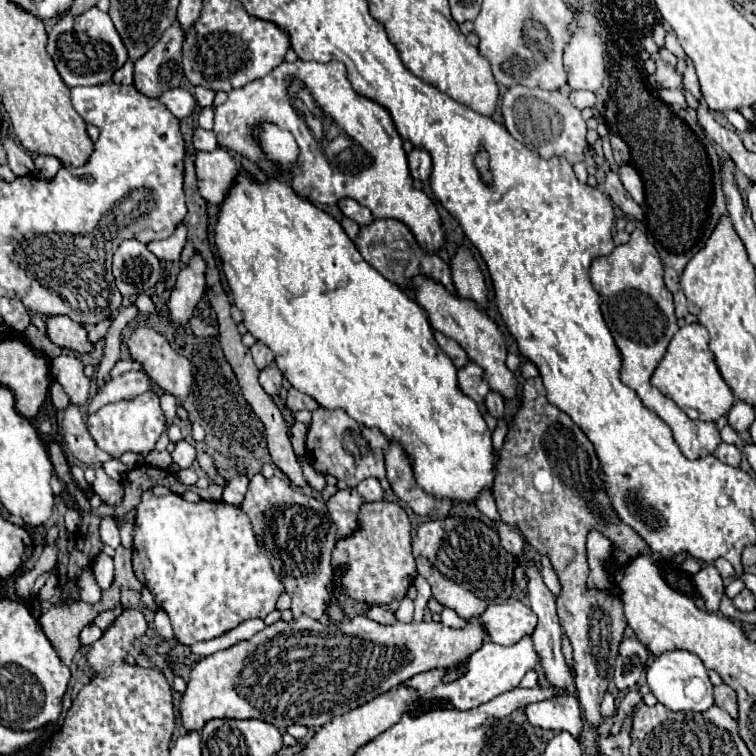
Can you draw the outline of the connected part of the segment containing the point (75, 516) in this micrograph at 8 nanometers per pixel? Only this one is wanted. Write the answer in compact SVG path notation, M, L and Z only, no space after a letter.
M70 508L65 515L65 527L68 532L76 532L81 520L80 512L77 509Z

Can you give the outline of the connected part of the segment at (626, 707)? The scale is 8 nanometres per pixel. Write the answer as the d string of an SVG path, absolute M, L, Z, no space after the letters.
M630 691L630 693L622 699L622 703L620 703L620 707L618 707L616 715L614 715L614 725L612 725L612 729L610 729L614 735L620 731L620 725L622 725L622 721L624 721L624 717L628 717L638 703L642 703L642 695L640 695L638 691Z

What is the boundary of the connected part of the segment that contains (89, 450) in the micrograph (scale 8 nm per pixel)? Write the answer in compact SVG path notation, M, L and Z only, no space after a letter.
M78 405L66 407L62 429L64 429L66 445L78 461L82 461L86 465L98 465L98 463L104 463L110 459L110 455L106 451L100 451L100 447L94 443L92 435L88 433Z

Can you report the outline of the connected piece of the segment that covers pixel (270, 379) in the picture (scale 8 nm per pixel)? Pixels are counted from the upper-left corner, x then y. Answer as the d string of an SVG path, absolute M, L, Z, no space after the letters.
M272 363L272 365L268 365L266 369L262 369L260 371L260 385L264 387L264 391L268 393L268 395L278 395L278 389L282 387L282 373L280 373L280 369Z

